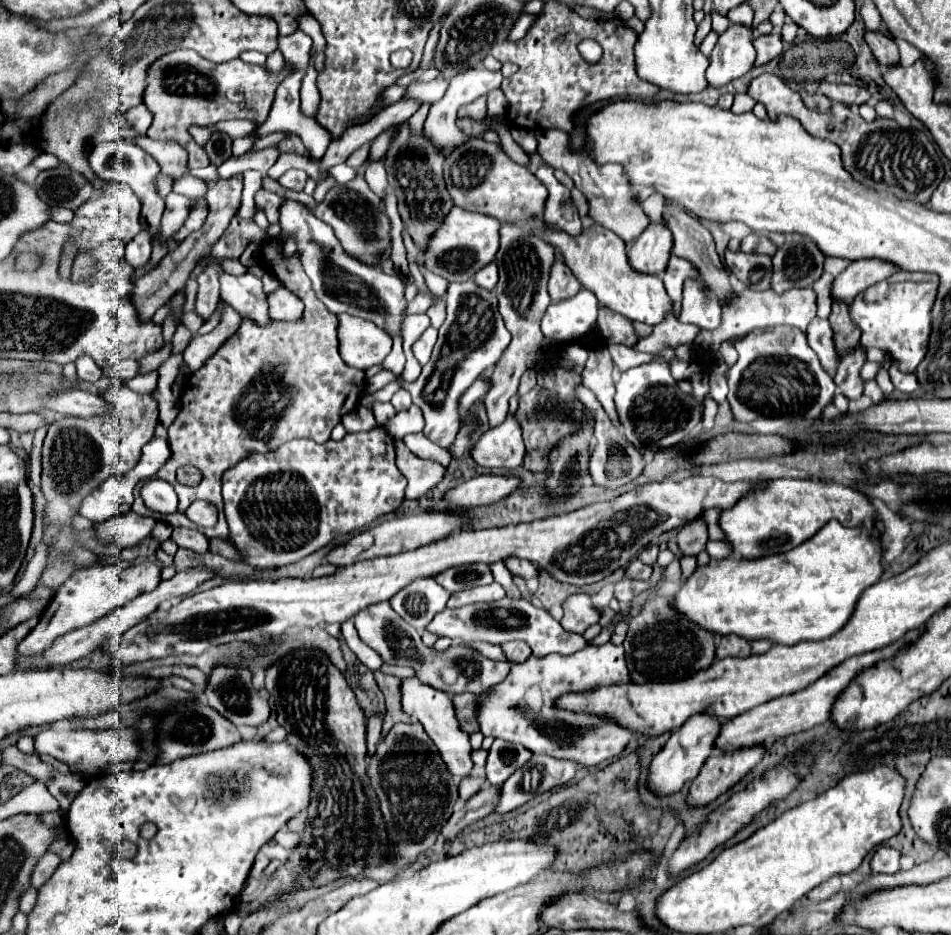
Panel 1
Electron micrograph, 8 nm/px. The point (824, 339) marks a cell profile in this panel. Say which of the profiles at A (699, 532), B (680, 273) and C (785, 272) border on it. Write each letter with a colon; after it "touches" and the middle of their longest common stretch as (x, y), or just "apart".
A: apart
B: apart
C: apart

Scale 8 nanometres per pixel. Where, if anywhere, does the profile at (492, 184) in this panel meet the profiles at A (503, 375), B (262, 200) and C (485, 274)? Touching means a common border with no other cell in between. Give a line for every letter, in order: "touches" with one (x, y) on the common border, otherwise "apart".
A: touches (514, 223)
B: apart
C: apart

